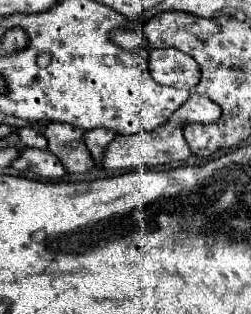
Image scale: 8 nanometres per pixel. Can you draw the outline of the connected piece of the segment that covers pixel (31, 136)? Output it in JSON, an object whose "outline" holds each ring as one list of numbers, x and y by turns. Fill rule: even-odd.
{"outline":[[21,128,19,138,25,142,25,146,35,146,35,148,45,148,47,146,47,140,31,128]]}

